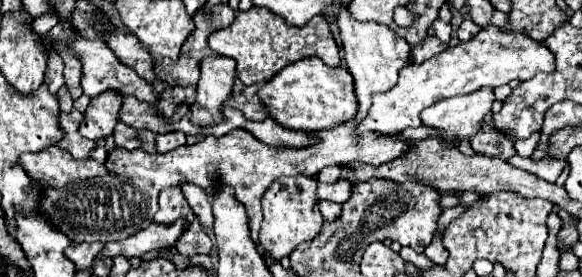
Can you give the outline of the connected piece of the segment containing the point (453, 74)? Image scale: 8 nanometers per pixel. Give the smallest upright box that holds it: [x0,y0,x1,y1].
[359,27,555,133]

